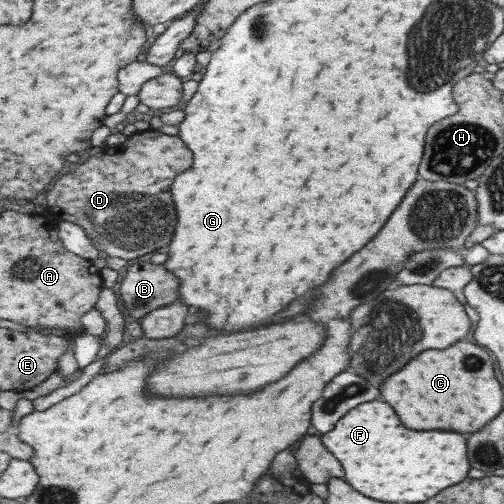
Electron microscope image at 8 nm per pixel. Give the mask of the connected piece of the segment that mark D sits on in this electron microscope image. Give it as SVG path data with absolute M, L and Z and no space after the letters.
M160 129L136 133L121 145L104 148L57 180L46 196L47 208L57 213L62 221L80 224L92 238L94 246L105 255L134 260L148 252L157 252L172 242L178 228L178 208L172 200L172 186L176 178L192 166L194 152L180 135L170 136Z

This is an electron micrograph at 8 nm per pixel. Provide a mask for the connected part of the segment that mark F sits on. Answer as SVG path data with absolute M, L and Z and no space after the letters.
M364 402L352 408L332 432L322 434L324 444L344 460L344 468L348 468L348 484L352 488L360 488L364 496L382 500L382 502L424 502L432 496L436 496L440 490L454 486L462 482L470 472L470 462L466 456L466 438L458 432L416 432L410 428L404 428L400 424L396 412L386 402Z

